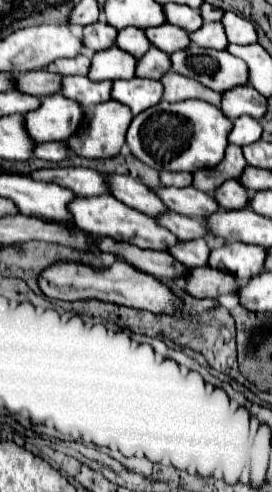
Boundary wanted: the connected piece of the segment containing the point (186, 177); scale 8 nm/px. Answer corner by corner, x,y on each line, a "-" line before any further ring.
160,172
160,184
162,186
176,186
176,188
184,188
192,184
192,174
190,172

